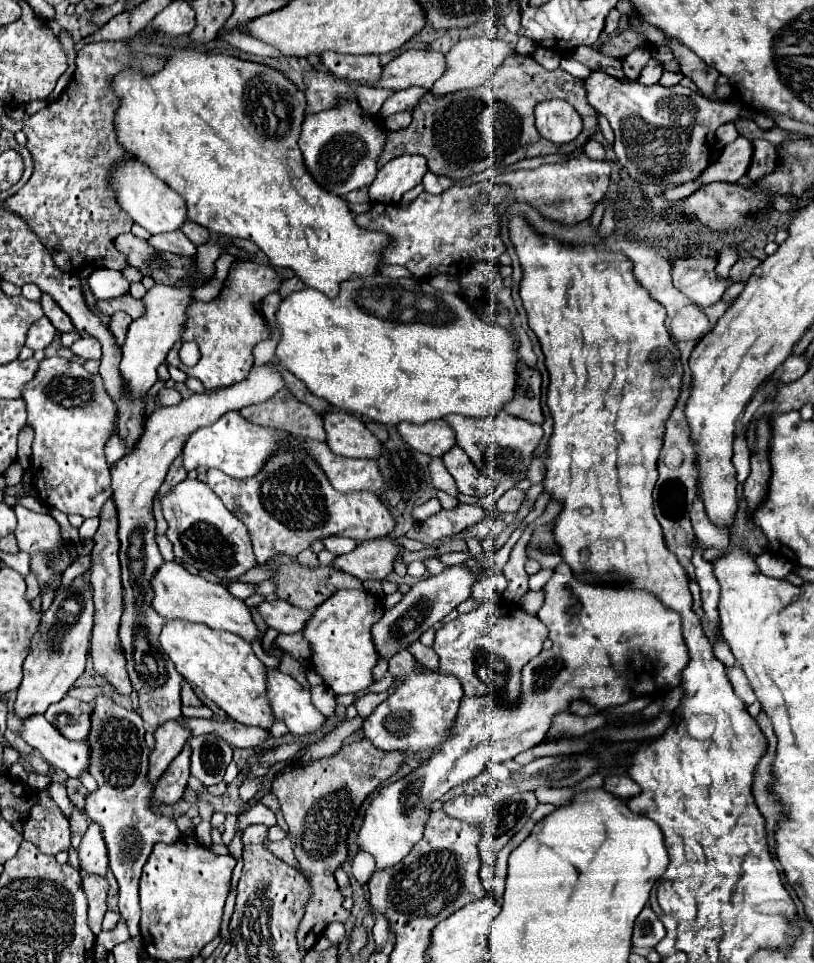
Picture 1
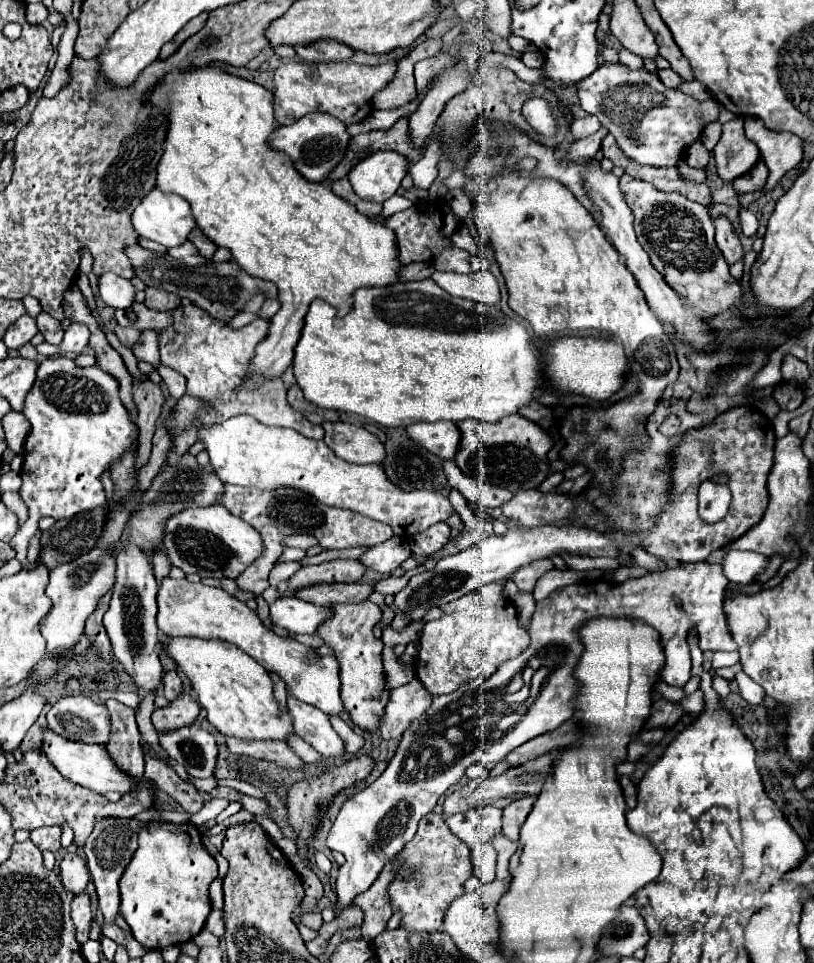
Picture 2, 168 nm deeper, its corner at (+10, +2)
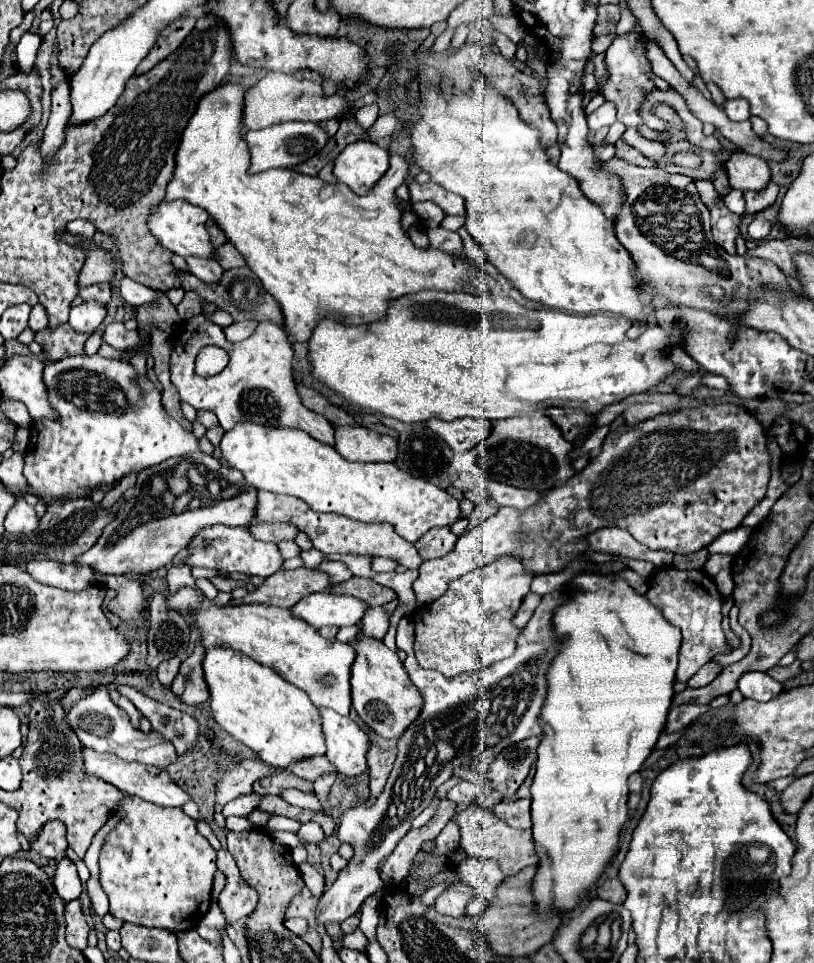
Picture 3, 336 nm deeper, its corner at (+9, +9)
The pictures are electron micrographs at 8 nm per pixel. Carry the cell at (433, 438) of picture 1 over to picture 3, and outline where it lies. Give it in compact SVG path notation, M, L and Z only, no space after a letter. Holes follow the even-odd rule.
M433 418L427 426L439 434L455 452L471 450L481 444L491 434L491 420L475 420L475 418L457 418L453 422L445 422Z

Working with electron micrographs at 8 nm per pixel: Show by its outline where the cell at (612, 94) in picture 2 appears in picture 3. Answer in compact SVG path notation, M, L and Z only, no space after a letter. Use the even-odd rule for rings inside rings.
M637 26L631 28L623 36L617 34L613 44L605 52L609 78L605 82L597 84L597 92L601 92L605 96L605 100L609 100L609 102L613 102L617 106L617 120L621 120L625 126L633 126L633 128L643 124L643 120L639 116L639 104L645 100L645 94L655 88L653 80L649 78L651 64L647 64L643 44L645 44L645 40L641 36L641 30L637 30Z

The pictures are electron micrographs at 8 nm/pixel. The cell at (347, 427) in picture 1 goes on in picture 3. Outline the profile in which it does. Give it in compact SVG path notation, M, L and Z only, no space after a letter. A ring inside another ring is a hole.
M337 426L335 448L351 462L393 462L397 456L397 440L363 426Z

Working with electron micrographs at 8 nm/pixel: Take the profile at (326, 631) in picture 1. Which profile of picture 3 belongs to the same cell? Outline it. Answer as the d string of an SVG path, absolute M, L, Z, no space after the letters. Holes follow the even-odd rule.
M359 634L353 642L353 648L357 650L357 660L353 662L351 670L353 708L357 710L359 718L379 736L397 740L411 726L415 716L419 716L419 708L423 708L423 696L419 696L419 688L411 684L403 662L381 640Z

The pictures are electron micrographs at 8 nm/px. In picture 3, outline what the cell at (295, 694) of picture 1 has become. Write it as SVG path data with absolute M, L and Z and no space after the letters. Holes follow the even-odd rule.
M321 708L323 732L327 740L327 758L345 776L361 776L369 770L367 750L369 736L349 718L339 716L335 710Z

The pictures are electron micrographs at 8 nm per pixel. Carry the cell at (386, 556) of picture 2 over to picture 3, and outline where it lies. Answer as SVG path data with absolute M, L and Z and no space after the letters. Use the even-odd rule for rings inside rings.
M311 548L309 552L301 552L301 558L305 562L305 568L313 568L313 566L323 562L323 554L319 550L315 550L315 548Z

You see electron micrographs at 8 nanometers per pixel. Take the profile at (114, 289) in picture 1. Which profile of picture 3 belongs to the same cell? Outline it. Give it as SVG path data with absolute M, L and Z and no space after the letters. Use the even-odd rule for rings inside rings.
M123 278L119 294L125 302L129 302L131 306L143 306L143 304L157 304L157 292L153 288L147 288L131 278Z

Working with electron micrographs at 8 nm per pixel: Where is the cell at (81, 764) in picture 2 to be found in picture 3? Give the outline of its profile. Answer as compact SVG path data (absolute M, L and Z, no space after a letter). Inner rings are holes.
M83 748L83 758L85 758L85 770L89 774L95 774L103 778L105 782L117 786L121 792L129 792L131 796L139 796L147 802L153 802L157 806L171 806L171 808L181 808L191 800L191 796L173 782L173 778L167 774L163 768L147 768L145 764L129 764L119 760L115 754L99 754L91 748Z

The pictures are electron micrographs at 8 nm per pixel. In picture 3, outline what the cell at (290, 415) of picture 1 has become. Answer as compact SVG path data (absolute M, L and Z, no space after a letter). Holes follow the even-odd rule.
M195 316L173 336L171 354L171 382L181 394L181 400L191 404L195 410L211 410L217 414L221 428L227 432L239 422L255 422L271 428L297 428L307 432L311 438L335 446L335 428L325 416L303 406L297 394L297 382L291 370L293 348L289 336L281 326L273 322L263 322L255 332L239 344L231 344L223 336L223 328L207 322L203 316ZM207 344L219 346L229 354L229 364L223 372L211 378L201 378L195 374L195 356Z

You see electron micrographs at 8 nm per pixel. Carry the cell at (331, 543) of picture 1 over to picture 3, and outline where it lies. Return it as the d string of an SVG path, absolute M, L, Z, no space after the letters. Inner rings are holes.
M251 524L251 536L257 536L261 542L281 542L293 540L297 536L297 528L291 524Z

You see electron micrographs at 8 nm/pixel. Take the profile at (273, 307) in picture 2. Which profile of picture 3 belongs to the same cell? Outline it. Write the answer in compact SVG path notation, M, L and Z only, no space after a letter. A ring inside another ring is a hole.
M253 320L233 322L231 326L223 328L223 334L225 334L227 340L231 340L231 342L241 342L241 340L245 340L247 336L251 336L255 328L257 328L257 322L253 322Z

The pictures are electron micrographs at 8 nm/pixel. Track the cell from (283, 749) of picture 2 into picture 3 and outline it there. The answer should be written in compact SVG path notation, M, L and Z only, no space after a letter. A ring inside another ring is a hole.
M317 756L317 758L301 760L301 762L293 764L287 770L291 770L293 774L297 774L299 778L303 778L307 782L315 782L323 774L337 774L337 768L327 760L327 756Z

